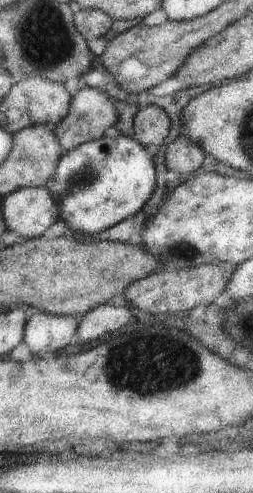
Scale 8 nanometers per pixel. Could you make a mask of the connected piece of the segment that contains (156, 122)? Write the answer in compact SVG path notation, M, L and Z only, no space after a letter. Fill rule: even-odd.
M157 105L145 106L134 115L133 131L133 138L139 145L159 145L169 131L168 117Z

